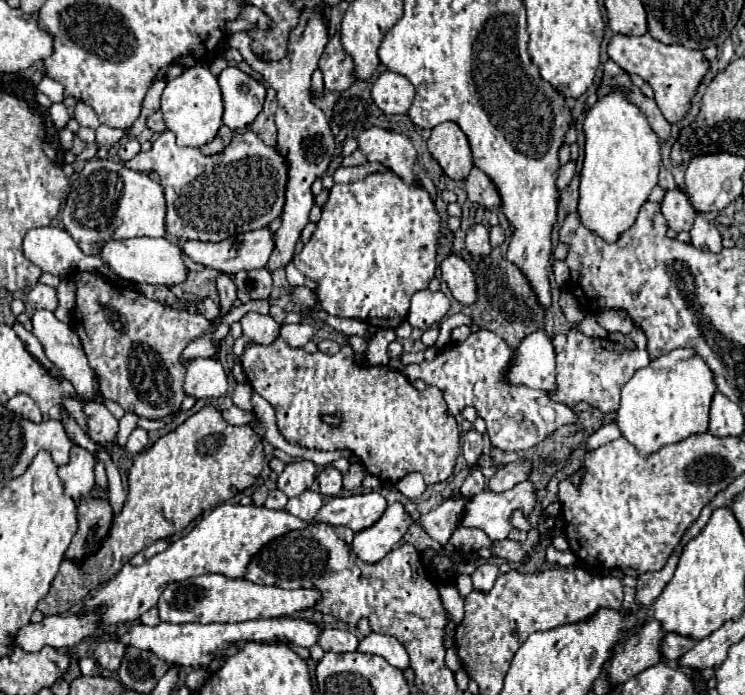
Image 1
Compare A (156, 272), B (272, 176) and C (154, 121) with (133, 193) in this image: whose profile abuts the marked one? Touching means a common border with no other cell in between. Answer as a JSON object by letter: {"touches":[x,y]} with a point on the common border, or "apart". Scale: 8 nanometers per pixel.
{"A":{"touches":[128,238]},"B":{"touches":[166,206]},"C":"apart"}

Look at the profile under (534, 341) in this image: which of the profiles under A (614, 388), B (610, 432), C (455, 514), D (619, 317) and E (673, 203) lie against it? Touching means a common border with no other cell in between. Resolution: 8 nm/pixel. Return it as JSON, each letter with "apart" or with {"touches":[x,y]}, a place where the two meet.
{"A":{"touches":[556,374]},"B":"apart","C":"apart","D":"apart","E":"apart"}

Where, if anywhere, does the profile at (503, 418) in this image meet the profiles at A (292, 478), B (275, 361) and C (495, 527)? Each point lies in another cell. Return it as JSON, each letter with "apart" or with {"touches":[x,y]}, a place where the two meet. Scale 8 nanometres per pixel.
{"A":"apart","B":{"touches":[443,397]},"C":"apart"}

